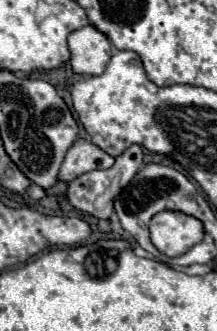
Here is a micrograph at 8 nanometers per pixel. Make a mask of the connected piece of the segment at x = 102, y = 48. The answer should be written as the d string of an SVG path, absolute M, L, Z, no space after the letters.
M90 24L68 36L68 48L72 54L70 66L82 76L100 76L114 52L114 46L108 42L108 38L104 38L104 34Z

